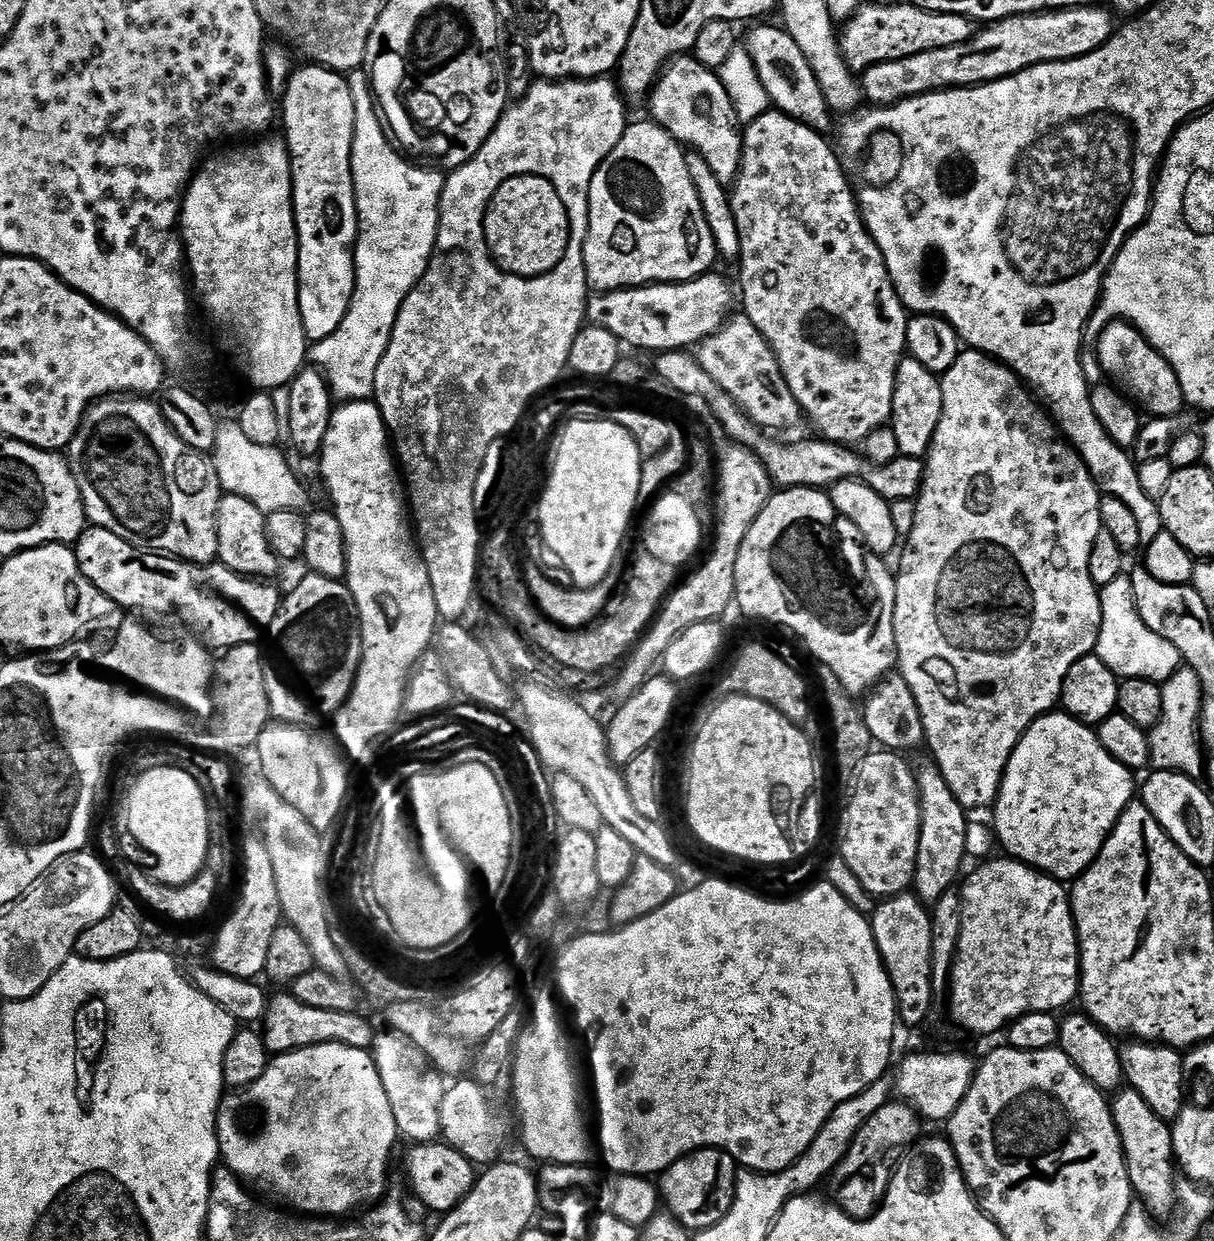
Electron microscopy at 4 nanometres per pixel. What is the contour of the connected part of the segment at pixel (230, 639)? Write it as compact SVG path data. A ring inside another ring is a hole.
M95 526L85 527L74 547L82 574L121 609L168 612L176 608L186 623L204 632L203 639L209 645L217 644L220 650L257 643L261 630L268 629L280 609L282 592L272 582L235 572L219 562L189 564L187 560L137 546L119 532Z

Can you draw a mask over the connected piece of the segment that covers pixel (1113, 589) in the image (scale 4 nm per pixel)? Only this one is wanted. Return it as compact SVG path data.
M1122 574L1114 578L1100 592L1100 609L1102 622L1100 623L1100 637L1096 643L1095 655L1100 657L1106 666L1111 668L1120 678L1146 678L1163 682L1168 680L1182 661L1178 650L1166 638L1154 634L1142 622L1132 597L1132 582L1127 575Z

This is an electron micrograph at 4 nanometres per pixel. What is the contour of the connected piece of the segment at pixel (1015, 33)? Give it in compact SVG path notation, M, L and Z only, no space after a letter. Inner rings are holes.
M1066 8L1051 12L1032 12L1028 16L1011 16L977 31L971 40L958 46L946 46L942 50L926 50L922 54L886 60L870 66L862 73L862 92L876 106L898 104L911 96L924 96L928 92L943 92L945 88L971 88L974 84L988 84L1032 68L1036 64L1049 64L1055 60L1077 60L1080 56L1098 50L1114 35L1113 13L1106 8Z

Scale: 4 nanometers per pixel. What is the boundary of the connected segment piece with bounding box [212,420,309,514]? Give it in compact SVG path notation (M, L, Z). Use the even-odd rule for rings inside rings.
M224 421L217 427L212 461L216 465L221 489L229 495L240 496L254 502L264 513L269 514L280 510L305 511L308 494L292 470L285 456L275 445L252 442L243 433L239 421Z

